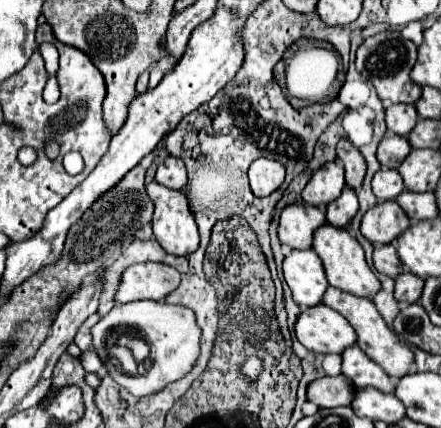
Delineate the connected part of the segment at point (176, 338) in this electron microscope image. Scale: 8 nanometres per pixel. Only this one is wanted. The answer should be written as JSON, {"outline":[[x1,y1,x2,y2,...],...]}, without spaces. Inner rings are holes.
{"outline":[[139,300,139,302,127,302,127,304,115,304,113,310,103,316,93,328,93,346,95,352,99,354,99,358,105,362,107,372,111,374,111,378,121,384,123,388,127,388,133,396,145,396,145,394,153,394,159,392,165,384,171,384,173,380,183,378,189,368,193,366,193,362,199,356,199,328,195,322,195,316,189,308,185,306,173,306,167,302,155,302,155,300],[117,326,135,326,147,340,149,350,151,350,151,368,147,370,147,374,143,376,129,376,123,374,119,370,115,370,115,366,109,362,107,352,105,352,105,338,109,334,111,328]]}

